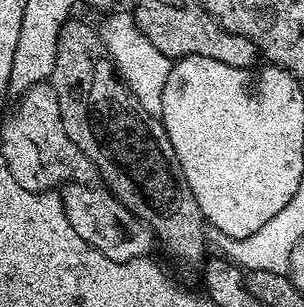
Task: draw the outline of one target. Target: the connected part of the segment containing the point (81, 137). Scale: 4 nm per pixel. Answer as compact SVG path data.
M78 16L71 17L69 22L62 25L56 64L48 82L56 92L56 100L60 104L60 120L64 124L64 132L68 132L68 140L72 140L72 144L76 144L76 148L80 148L80 152L89 158L97 177L103 178L101 181L105 189L119 198L152 231L160 246L172 257L182 262L201 263L202 253L206 250L207 227L196 204L196 196L192 196L192 188L188 188L188 180L184 180L180 160L176 160L176 148L172 148L172 140L168 140L162 119L144 112L134 91L126 85L119 71L115 70L114 61L106 51L101 33L95 27L93 30L88 23L81 22Z

